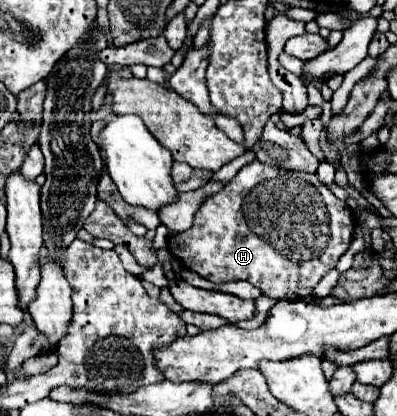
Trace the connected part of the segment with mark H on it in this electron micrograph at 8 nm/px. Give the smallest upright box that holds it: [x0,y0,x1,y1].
[168,163,354,299]

